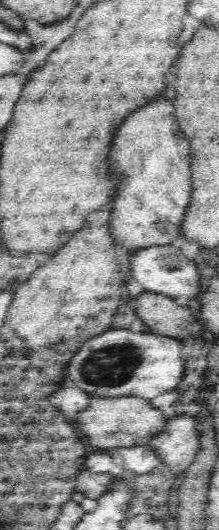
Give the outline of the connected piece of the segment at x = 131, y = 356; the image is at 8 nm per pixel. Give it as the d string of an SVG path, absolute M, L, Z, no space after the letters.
M108 329L85 342L66 366L66 376L76 384L74 388L62 388L50 396L50 402L58 406L66 418L72 418L90 406L92 398L116 398L116 396L140 396L151 401L160 394L172 392L182 383L186 361L182 357L184 340L153 335L150 332Z

